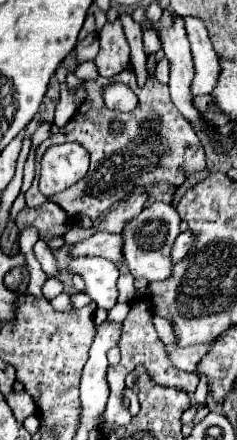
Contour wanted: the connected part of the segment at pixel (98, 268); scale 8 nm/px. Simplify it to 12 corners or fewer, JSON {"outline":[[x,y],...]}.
{"outline":[[76,258],[70,270],[86,282],[98,308],[118,298],[118,266],[106,258]]}

